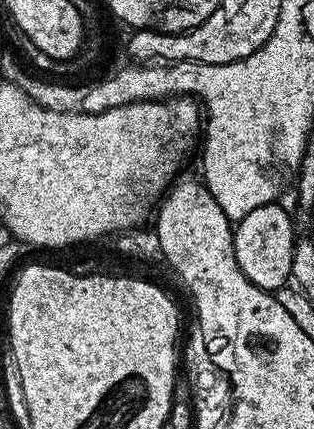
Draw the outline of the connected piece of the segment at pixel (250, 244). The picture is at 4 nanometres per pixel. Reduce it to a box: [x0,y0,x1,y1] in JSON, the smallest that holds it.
[233,202,297,292]

